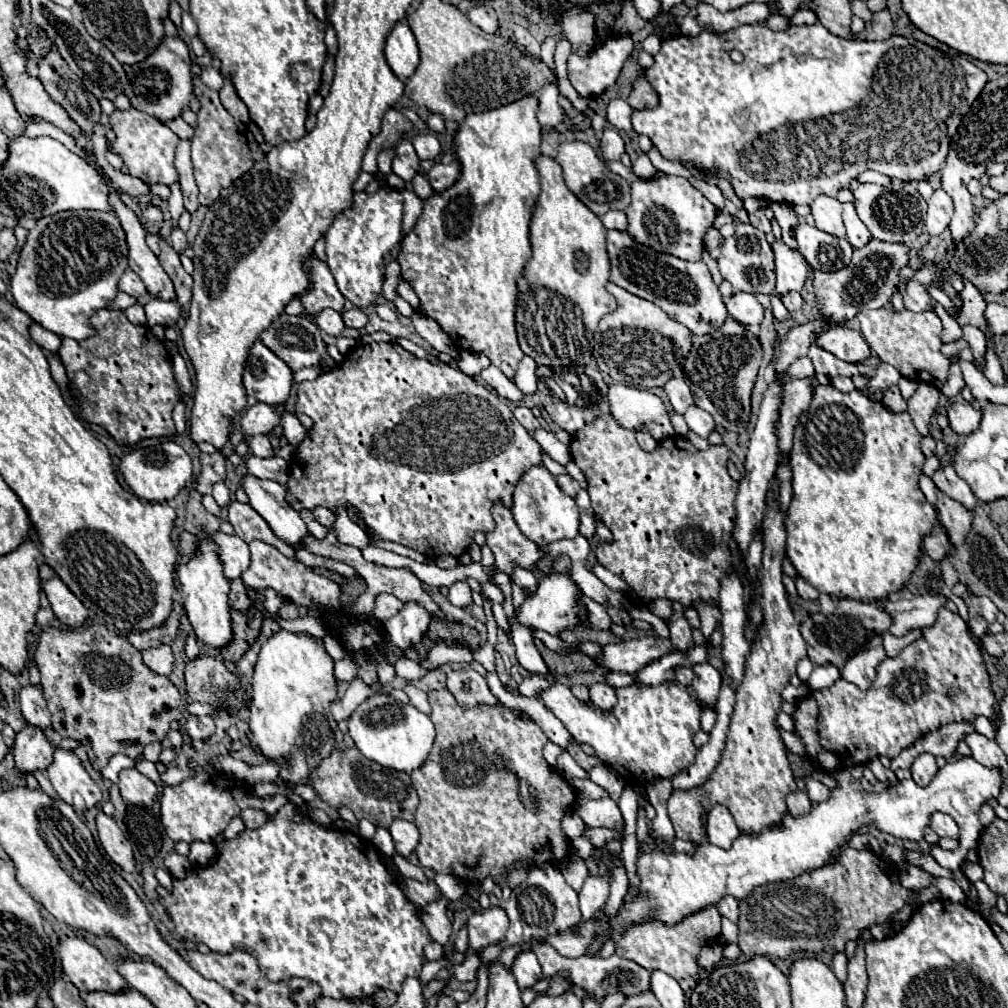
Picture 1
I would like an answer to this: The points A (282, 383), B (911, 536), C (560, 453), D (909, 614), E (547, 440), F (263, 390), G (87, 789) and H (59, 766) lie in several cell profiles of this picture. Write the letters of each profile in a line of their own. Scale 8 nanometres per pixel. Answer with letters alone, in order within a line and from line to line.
A F
B
C E
D
G H

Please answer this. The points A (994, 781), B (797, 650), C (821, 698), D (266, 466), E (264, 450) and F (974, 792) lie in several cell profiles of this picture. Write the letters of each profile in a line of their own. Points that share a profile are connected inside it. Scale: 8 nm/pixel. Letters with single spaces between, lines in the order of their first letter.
A F
B
C
D
E

